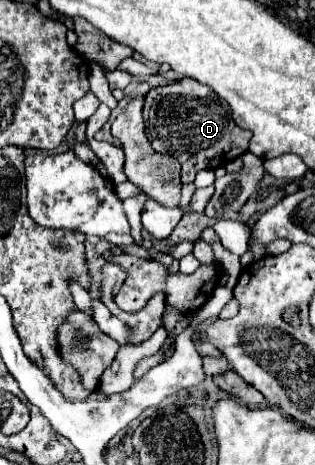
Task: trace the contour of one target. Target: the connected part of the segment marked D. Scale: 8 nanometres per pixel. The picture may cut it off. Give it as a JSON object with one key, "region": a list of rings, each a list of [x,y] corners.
{"region":[[[184,78],[174,84],[154,88],[146,94],[144,104],[144,126],[146,136],[154,150],[162,154],[172,154],[182,164],[182,184],[194,182],[196,172],[214,170],[224,162],[240,158],[248,150],[252,134],[238,128],[230,116],[228,104],[212,92],[212,88],[200,84],[198,80]]]}

